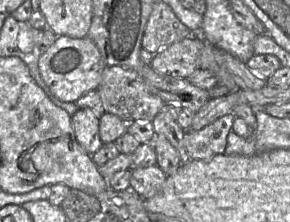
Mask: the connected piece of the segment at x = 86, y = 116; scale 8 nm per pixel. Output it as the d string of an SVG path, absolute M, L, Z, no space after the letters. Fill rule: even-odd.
M78 108L71 116L71 123L76 140L86 153L92 155L101 148L99 117L91 109Z

